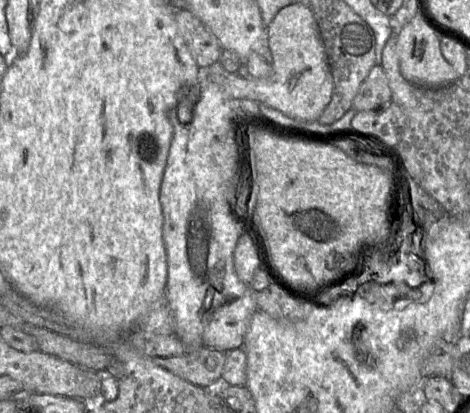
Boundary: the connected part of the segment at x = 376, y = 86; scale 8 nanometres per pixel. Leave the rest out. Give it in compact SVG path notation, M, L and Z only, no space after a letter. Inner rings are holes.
M375 65L360 85L352 102L356 112L381 109L391 102L391 90L381 65Z

